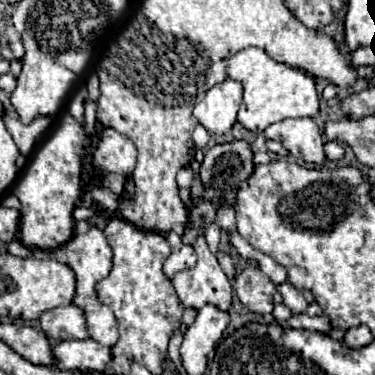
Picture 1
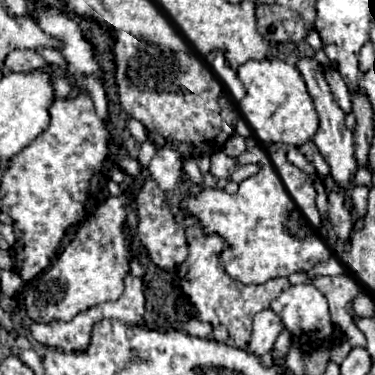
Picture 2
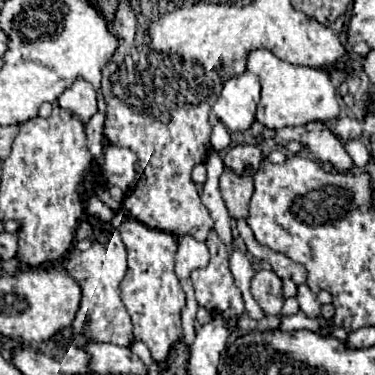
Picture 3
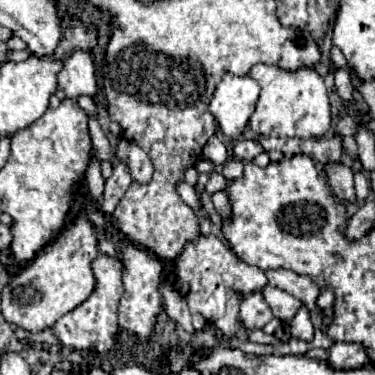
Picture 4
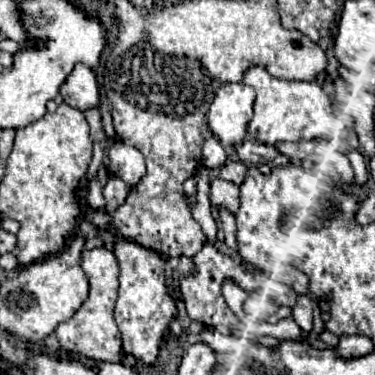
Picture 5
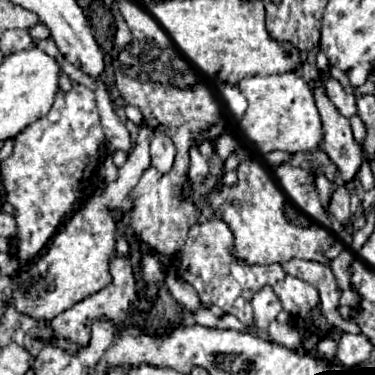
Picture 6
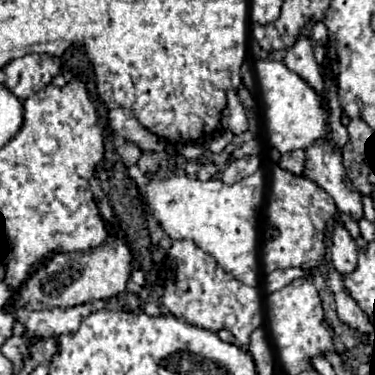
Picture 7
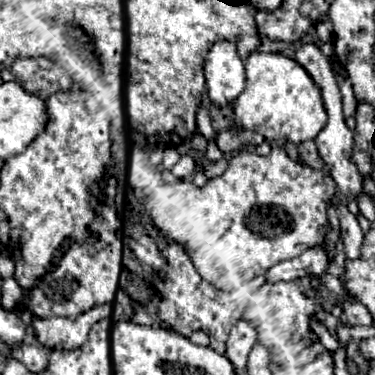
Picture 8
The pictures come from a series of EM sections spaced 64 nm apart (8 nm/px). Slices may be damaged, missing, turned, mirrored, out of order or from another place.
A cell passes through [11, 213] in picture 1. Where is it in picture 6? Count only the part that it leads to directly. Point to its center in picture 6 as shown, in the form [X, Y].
[5, 226]

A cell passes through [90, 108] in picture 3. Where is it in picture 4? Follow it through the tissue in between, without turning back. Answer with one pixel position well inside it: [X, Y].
[79, 79]

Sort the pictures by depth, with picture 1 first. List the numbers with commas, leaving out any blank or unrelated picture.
1, 3, 5, 4, 6, 2, 8, 7

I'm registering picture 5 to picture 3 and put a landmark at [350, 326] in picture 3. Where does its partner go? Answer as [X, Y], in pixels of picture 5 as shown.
[346, 330]

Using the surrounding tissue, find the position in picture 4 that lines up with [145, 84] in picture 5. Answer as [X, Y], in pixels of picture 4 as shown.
[147, 79]

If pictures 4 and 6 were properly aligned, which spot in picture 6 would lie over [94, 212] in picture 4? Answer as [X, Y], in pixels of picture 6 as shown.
[105, 201]

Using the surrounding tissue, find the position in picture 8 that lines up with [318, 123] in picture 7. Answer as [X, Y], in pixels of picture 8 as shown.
[326, 116]

